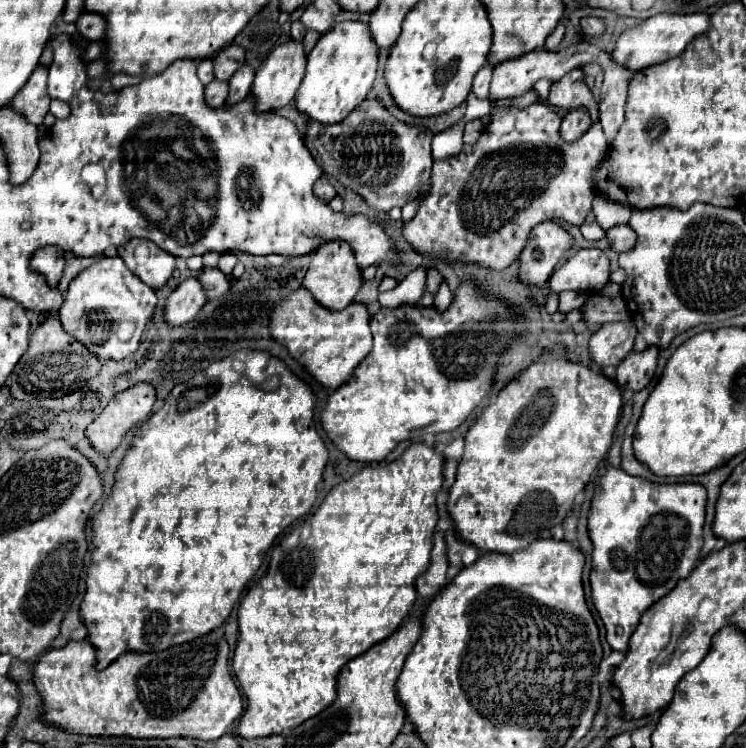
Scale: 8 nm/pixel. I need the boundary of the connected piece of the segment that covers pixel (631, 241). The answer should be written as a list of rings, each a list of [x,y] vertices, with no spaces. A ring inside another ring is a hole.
[[[623,224],[623,226],[615,226],[615,228],[607,230],[607,240],[609,240],[609,246],[621,254],[635,246],[637,234],[631,230],[631,226]]]

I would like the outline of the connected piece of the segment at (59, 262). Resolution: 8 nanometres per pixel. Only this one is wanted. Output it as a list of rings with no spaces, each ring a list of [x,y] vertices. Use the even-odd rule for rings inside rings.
[[[45,246],[35,250],[33,258],[31,258],[31,270],[39,272],[47,286],[55,288],[59,284],[59,278],[63,274],[65,268],[65,258],[63,258],[63,250],[59,250],[57,246]]]

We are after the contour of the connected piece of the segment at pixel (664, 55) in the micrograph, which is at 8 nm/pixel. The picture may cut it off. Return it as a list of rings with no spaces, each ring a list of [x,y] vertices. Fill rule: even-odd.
[[[655,14],[647,20],[643,20],[639,26],[627,28],[619,36],[619,40],[611,52],[611,58],[613,58],[613,62],[637,72],[637,70],[643,70],[647,66],[675,58],[677,54],[681,54],[685,50],[685,46],[697,34],[703,34],[707,28],[709,28],[707,14]]]

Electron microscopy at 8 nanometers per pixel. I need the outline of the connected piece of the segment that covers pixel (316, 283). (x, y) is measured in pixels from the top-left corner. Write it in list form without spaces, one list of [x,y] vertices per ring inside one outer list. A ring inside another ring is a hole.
[[[327,242],[325,246],[321,246],[313,254],[311,266],[303,278],[303,288],[311,292],[315,302],[319,302],[321,306],[327,306],[329,310],[343,310],[345,306],[349,306],[357,290],[361,288],[361,284],[363,284],[361,270],[357,268],[355,256],[345,242]]]

